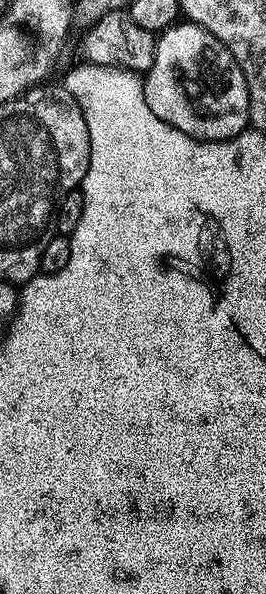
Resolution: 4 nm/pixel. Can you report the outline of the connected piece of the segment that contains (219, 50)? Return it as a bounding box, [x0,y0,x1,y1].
[142,22,250,140]

